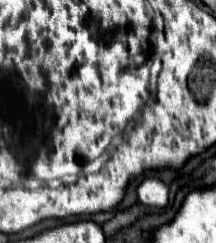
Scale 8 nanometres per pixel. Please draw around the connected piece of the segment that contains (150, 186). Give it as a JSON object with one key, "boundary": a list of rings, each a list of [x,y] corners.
{"boundary":[[[148,176],[148,178],[144,178],[144,180],[138,184],[136,196],[138,196],[140,202],[146,204],[146,206],[162,208],[162,206],[166,206],[166,202],[168,202],[168,188],[166,188],[166,184],[164,184],[160,178]]]}

